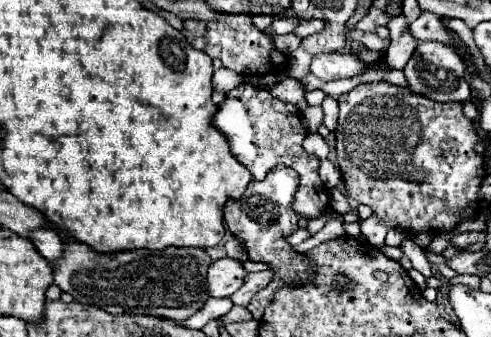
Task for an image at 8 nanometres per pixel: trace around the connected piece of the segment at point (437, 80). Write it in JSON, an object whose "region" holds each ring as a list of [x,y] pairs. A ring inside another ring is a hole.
{"region":[[[419,42],[411,60],[403,68],[409,86],[417,94],[425,94],[435,102],[465,102],[471,98],[469,82],[465,80],[465,60],[457,54],[457,50],[443,42]]]}

